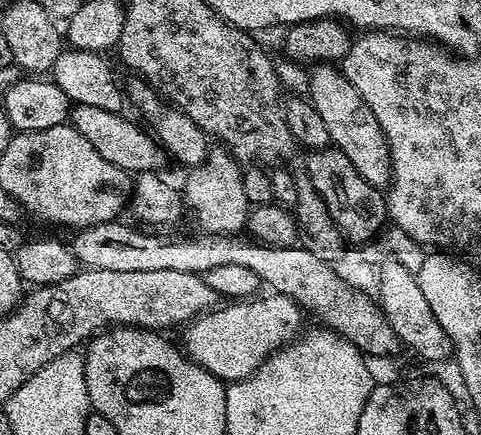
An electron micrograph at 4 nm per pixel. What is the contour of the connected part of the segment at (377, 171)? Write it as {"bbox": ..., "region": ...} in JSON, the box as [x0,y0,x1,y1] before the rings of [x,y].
{"bbox":[306,62,392,189],"region":[[[321,62],[311,69],[313,71],[310,71],[308,75],[306,91],[310,96],[313,109],[326,124],[326,129],[332,138],[331,146],[346,153],[346,157],[350,157],[350,163],[354,165],[354,169],[358,169],[358,173],[362,173],[362,177],[366,181],[370,181],[370,185],[381,189],[387,188],[392,182],[392,158],[390,148],[388,148],[388,139],[382,133],[382,125],[378,125],[378,117],[374,117],[374,113],[370,113],[370,105],[366,105],[366,101],[362,101],[362,93],[358,93],[358,89],[354,89],[354,85],[345,77],[339,66],[333,65],[331,62]]]}

